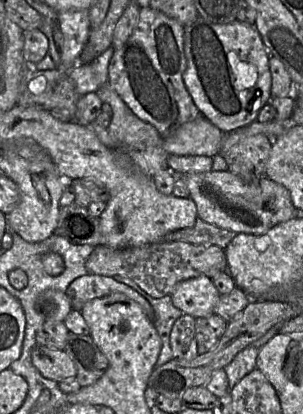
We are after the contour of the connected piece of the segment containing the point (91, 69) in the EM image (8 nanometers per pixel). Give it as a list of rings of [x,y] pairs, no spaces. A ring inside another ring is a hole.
[[[109,48],[89,64],[77,64],[70,72],[79,97],[96,92],[108,83],[108,65],[114,48]]]

